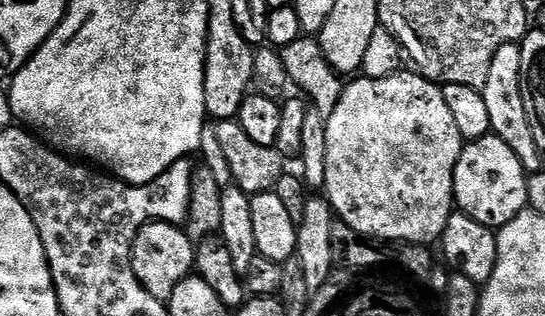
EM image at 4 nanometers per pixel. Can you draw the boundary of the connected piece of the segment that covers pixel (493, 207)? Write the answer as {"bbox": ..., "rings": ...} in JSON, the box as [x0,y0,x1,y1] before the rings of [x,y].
{"bbox":[452,135,529,231],"rings":[[[489,135],[469,141],[454,171],[452,196],[455,208],[470,215],[470,219],[478,219],[478,223],[499,231],[529,208],[528,179],[529,174],[518,155],[514,155],[514,151],[510,151],[502,139]]]}

